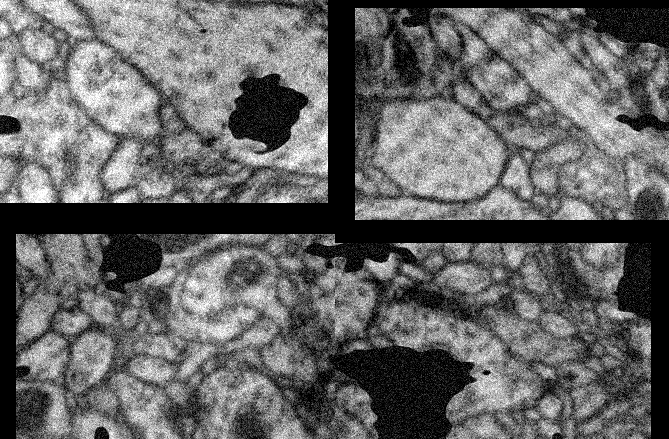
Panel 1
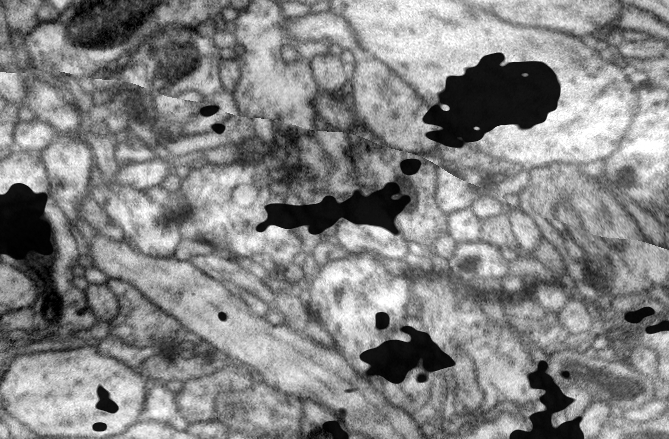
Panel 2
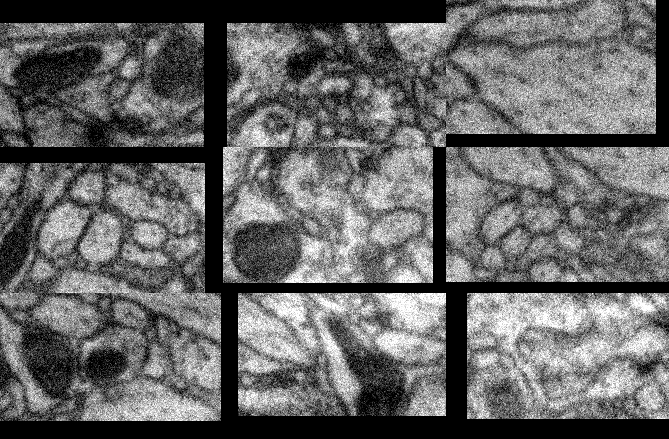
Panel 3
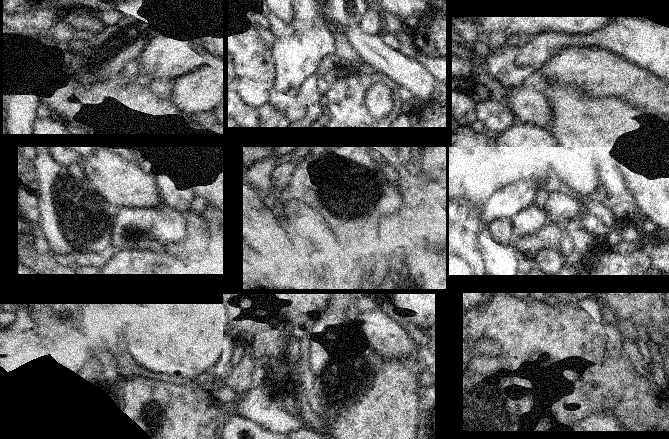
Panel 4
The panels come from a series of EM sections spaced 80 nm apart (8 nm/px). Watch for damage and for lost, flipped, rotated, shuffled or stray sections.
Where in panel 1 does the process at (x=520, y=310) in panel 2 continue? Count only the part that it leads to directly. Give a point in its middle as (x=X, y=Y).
(x=529, y=342)

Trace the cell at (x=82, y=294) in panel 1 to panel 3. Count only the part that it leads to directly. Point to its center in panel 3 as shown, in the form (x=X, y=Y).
(x=128, y=198)

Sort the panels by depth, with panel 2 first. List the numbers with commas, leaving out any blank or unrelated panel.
2, 1, 3, 4

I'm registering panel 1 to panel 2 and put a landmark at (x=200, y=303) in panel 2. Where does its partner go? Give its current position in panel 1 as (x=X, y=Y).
(x=547, y=67)

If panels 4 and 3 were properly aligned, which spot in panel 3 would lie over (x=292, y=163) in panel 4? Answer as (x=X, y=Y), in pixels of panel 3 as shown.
(x=195, y=273)

